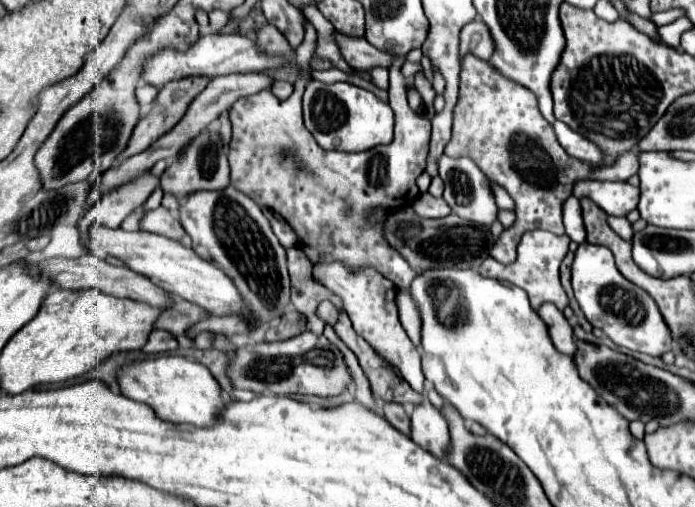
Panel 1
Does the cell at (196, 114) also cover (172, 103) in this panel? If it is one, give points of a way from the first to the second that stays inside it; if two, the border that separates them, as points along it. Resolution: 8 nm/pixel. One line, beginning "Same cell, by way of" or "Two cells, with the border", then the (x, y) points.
Two cells, with the border (126, 158), (143, 152), (154, 144), (158, 138), (161, 138), (166, 132), (174, 128), (186, 113), (192, 100), (206, 88), (211, 79)

